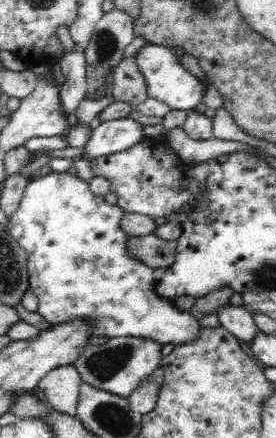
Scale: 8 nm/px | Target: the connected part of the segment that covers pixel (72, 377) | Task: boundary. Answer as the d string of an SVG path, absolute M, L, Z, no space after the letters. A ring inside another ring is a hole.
M66 365L50 371L37 382L37 386L44 390L49 404L58 412L75 416L82 383L77 368L74 365Z

